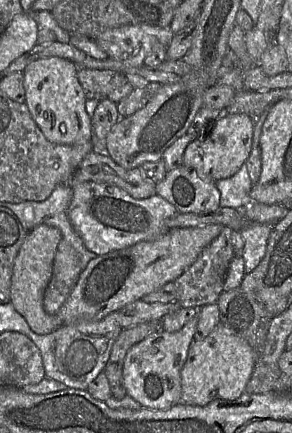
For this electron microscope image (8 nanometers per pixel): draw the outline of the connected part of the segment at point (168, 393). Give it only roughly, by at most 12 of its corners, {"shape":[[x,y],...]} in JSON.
{"shape":[[198,312],[128,350],[126,395],[143,408],[180,402]]}

